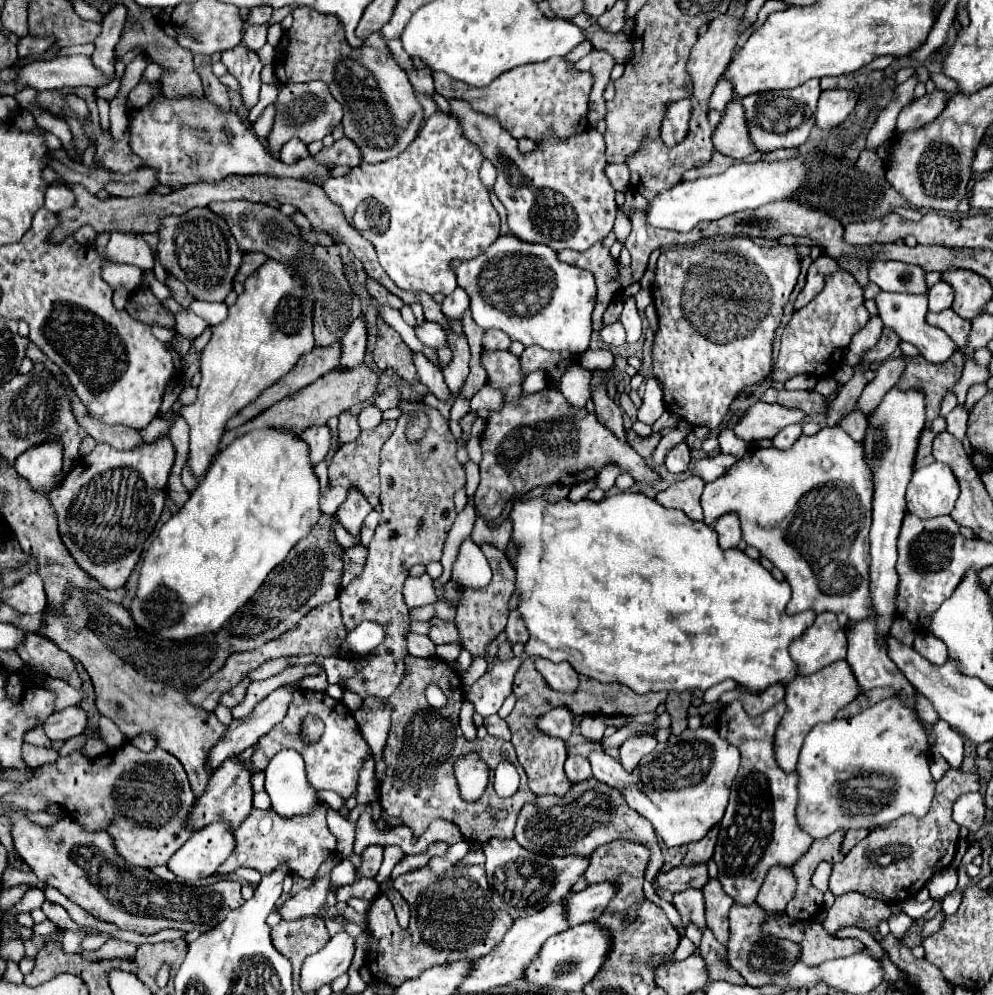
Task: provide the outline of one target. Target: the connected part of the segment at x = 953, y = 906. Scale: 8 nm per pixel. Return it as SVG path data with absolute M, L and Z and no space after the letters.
M955 890L955 892L947 894L947 898L943 900L943 912L945 914L955 914L959 904L961 904L961 900L963 900L963 892L961 890Z

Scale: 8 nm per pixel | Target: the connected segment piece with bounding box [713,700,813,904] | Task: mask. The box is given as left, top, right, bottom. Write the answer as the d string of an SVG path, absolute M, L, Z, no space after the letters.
M741 700L723 706L723 718L717 722L719 734L741 752L741 768L731 786L729 806L721 820L719 840L715 846L715 862L719 866L719 882L723 890L741 904L755 902L767 870L775 864L793 866L801 854L807 852L813 838L803 834L797 824L797 784L799 774L783 772L775 760L775 732L785 714L783 702L771 710L749 716Z

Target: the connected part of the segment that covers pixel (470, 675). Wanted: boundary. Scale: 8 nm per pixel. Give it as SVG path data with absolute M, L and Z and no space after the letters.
M473 657L468 670L460 673L463 689L468 690L487 671L487 668L488 664L485 658Z

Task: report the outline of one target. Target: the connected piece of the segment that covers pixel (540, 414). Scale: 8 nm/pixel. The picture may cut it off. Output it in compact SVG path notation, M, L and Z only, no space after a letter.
M483 350L481 366L487 370L487 384L491 388L501 390L505 396L503 408L497 412L495 410L489 412L487 426L481 436L483 460L479 464L481 466L481 482L475 492L475 506L477 506L477 514L485 516L485 520L497 518L513 494L523 494L533 488L533 482L529 476L529 466L533 464L533 460L531 460L533 452L527 452L527 450L543 450L543 484L573 486L573 484L591 480L599 474L599 470L607 462L619 464L625 472L629 472L635 478L635 482L643 482L643 484L651 484L651 486L661 482L659 474L645 462L643 456L639 456L631 446L619 442L603 424L597 422L595 414L589 414L585 408L583 410L573 408L557 388L545 388L535 394L523 394L525 374L523 374L523 370L519 370L519 356L515 356L511 352L501 352L501 350L499 352Z

